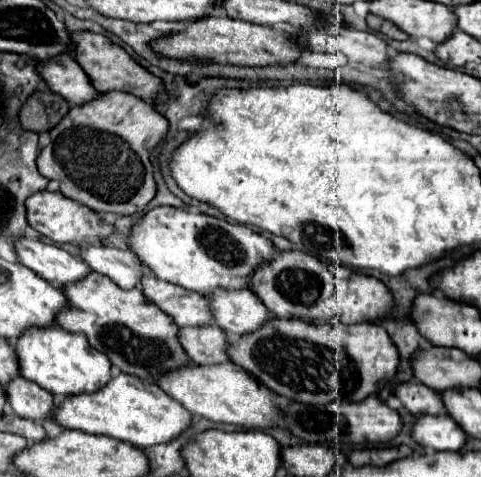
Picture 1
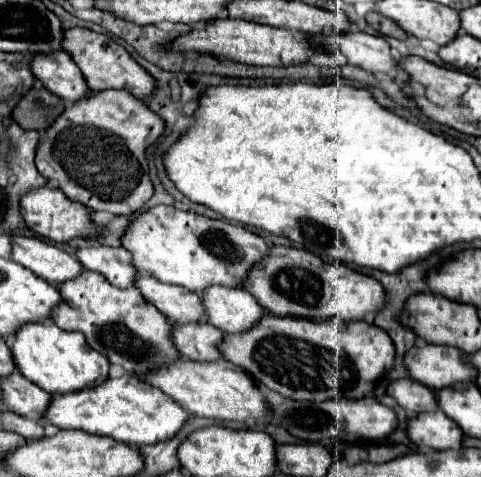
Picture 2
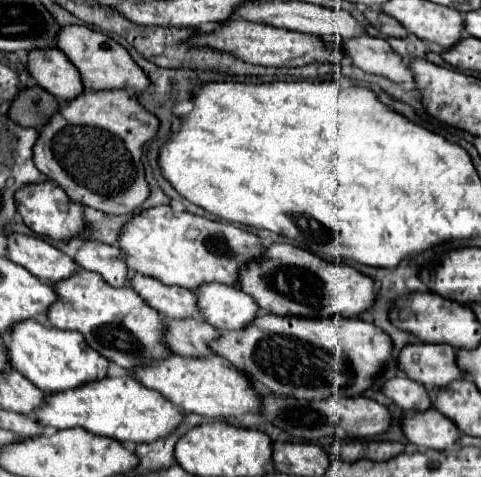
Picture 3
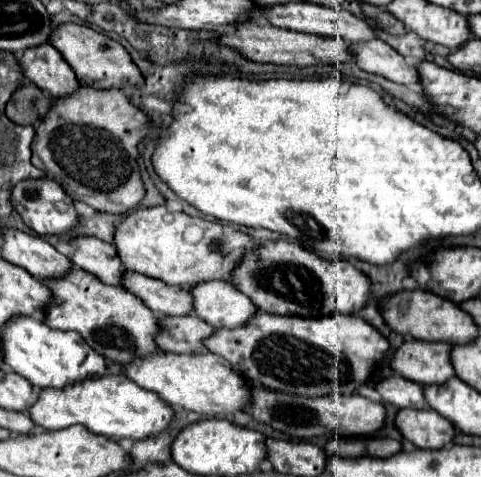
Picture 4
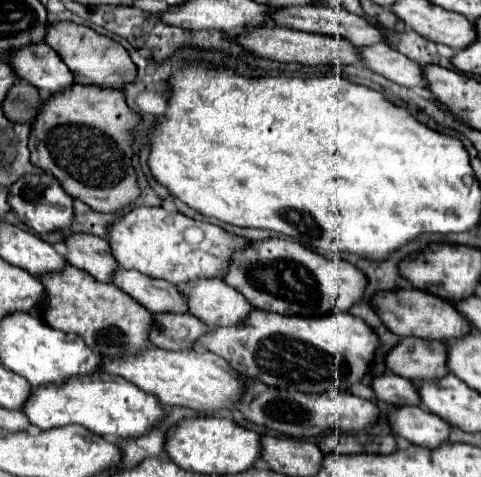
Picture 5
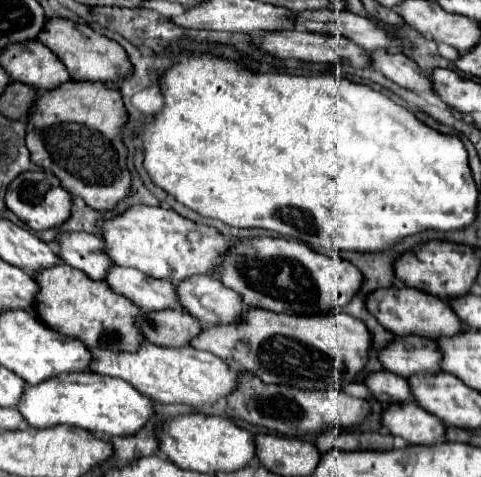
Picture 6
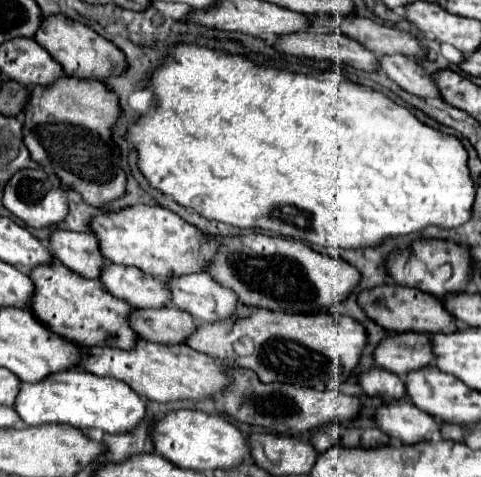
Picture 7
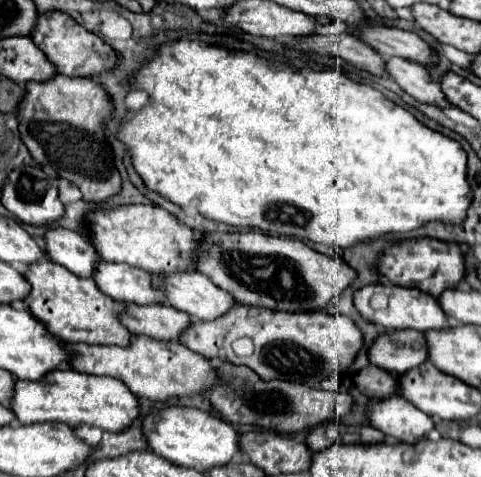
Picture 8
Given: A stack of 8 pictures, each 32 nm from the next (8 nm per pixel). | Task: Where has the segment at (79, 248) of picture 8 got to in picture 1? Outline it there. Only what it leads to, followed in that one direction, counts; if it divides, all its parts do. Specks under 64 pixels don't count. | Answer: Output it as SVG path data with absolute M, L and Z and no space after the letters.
M102 244L82 248L80 258L84 260L84 264L88 264L88 268L108 276L124 290L136 288L140 284L140 278L148 272L146 268L140 268L136 256L130 250L108 248Z

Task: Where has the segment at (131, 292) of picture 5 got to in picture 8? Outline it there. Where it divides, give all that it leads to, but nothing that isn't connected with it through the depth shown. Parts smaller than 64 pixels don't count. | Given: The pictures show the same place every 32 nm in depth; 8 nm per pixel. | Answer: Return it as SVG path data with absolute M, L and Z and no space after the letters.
M100 260L92 278L102 294L118 302L134 302L134 304L166 302L164 294L152 284L150 274L140 268L132 268L128 264L112 264Z

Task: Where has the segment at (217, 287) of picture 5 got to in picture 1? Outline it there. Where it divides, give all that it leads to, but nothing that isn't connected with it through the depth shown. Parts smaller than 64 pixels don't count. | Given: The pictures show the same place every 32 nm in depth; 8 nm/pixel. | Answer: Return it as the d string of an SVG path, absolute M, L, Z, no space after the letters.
M218 288L208 296L208 306L212 308L214 324L230 338L254 332L270 318L268 308L246 288L244 292L224 292Z

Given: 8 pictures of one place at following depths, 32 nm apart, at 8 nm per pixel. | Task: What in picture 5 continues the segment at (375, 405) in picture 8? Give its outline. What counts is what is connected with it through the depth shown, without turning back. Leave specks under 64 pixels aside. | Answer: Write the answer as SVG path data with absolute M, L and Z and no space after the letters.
M396 408L388 414L388 424L396 436L424 448L440 446L450 434L450 424L426 408Z

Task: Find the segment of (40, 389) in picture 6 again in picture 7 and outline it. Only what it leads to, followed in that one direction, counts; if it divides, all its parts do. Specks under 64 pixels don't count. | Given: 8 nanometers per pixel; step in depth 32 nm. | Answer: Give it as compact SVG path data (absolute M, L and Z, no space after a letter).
M64 370L36 384L20 382L14 410L28 426L62 422L74 428L100 428L108 434L124 434L144 420L144 398L140 398L122 380L112 380L110 376L92 376L82 370Z

